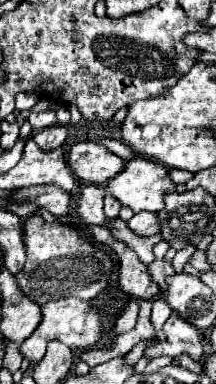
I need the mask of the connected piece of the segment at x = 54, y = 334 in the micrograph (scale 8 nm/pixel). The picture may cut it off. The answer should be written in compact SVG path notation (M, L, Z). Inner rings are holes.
M59 298L59 300L51 300L41 304L41 322L35 328L35 332L21 344L21 354L25 360L37 364L43 356L45 356L45 348L49 340L61 340L63 344L67 344L71 350L87 350L91 348L101 334L101 326L99 326L99 310L97 306L93 306L91 302L83 302L79 298Z

